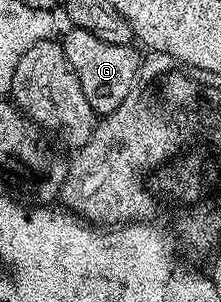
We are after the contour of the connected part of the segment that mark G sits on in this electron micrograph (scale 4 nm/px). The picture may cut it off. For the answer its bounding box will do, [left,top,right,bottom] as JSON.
[59,28,142,116]

